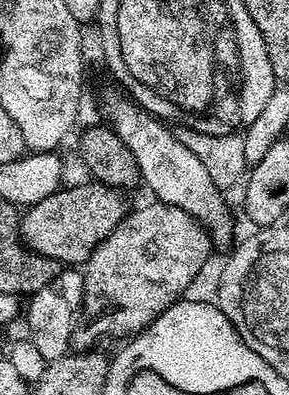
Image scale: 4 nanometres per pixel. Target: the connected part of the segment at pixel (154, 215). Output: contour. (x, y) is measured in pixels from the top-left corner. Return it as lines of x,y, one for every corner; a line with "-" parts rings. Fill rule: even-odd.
156,200
150,201
151,204
147,204
135,211
133,209
126,213
124,220
117,226
114,232
111,232
110,236
107,236
107,240
103,240
100,245
93,250
92,256
85,263
83,268
84,278
84,300
81,311
81,321
78,321
71,335
70,345
72,349
77,352
90,351
99,340
103,339
106,335
115,336
127,336
142,333
145,329
148,329
152,325
154,319
159,318
163,311
172,309
178,302
178,300
184,295
182,294
191,284
191,282
198,276
199,272
204,268
211,252
214,251
214,245
212,238
209,235
209,231
202,225
201,222
196,221
193,216
185,212
181,208
175,208
174,205
165,205
162,202

